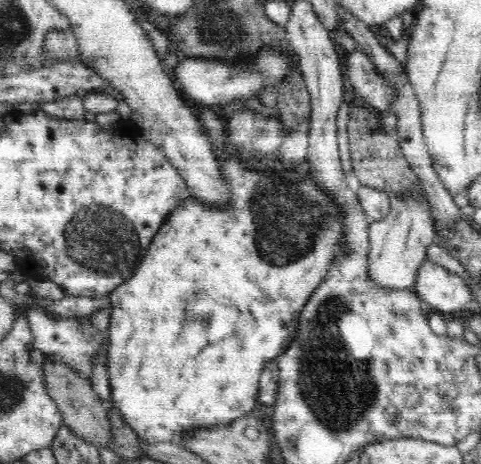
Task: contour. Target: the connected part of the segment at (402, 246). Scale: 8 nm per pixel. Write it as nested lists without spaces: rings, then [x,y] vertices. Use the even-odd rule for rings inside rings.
[[[391,196],[391,209],[381,221],[370,222],[370,248],[367,254],[369,277],[387,289],[413,290],[417,271],[426,257],[428,245],[435,242],[436,231],[428,200],[416,196]]]

